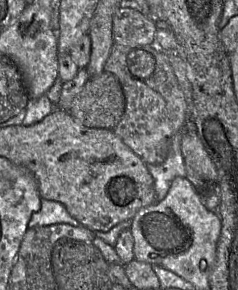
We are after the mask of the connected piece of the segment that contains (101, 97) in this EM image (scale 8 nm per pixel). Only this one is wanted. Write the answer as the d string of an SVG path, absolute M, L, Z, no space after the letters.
M102 72L88 79L68 113L87 128L113 130L124 109L125 97L119 81L113 74Z

